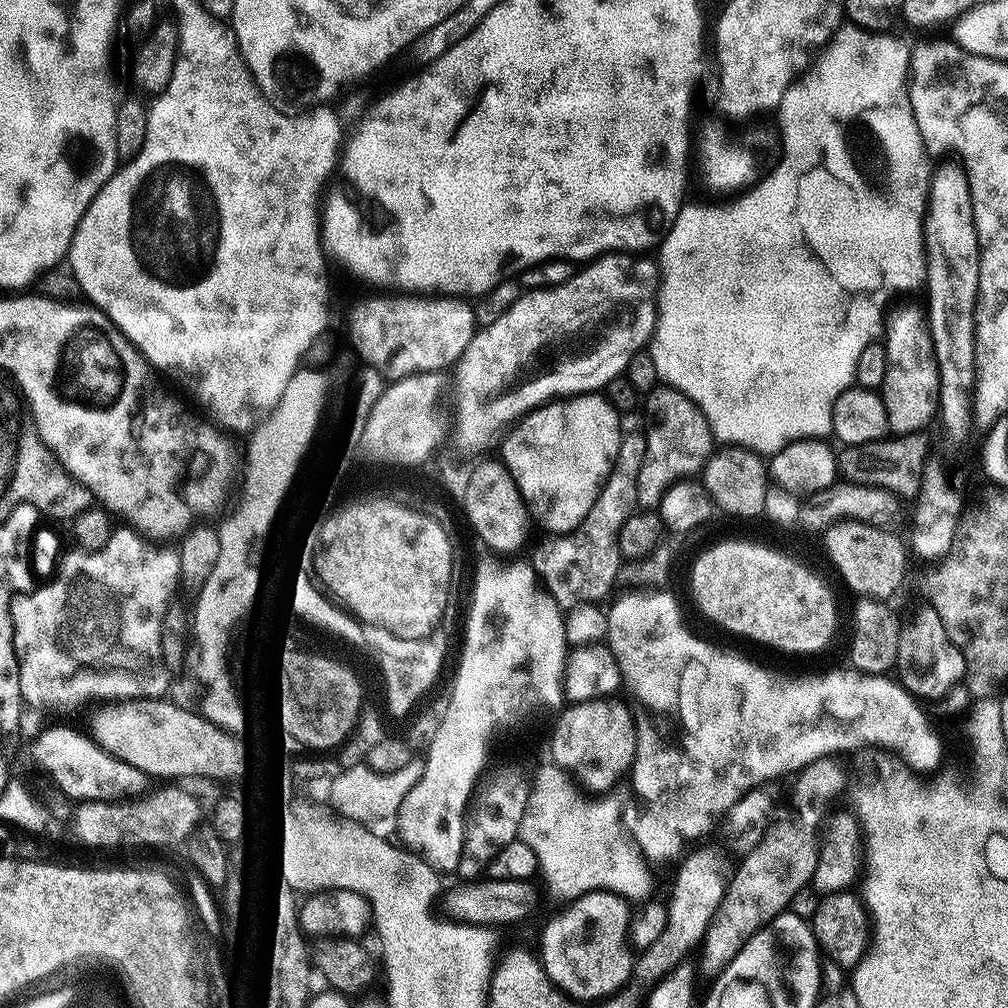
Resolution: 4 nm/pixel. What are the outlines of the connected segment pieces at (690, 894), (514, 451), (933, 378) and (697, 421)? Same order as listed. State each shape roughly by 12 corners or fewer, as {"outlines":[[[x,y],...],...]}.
{"outlines":[[[690,852],[666,900],[665,929],[639,953],[647,986],[701,947],[724,897],[712,852]],[[603,395],[516,421],[498,456],[535,523],[575,530],[612,473]],[[904,304],[882,328],[878,391],[889,433],[937,419],[940,375],[925,309]],[[686,394],[647,397],[646,458],[636,502],[656,510],[714,451],[708,419]]]}

